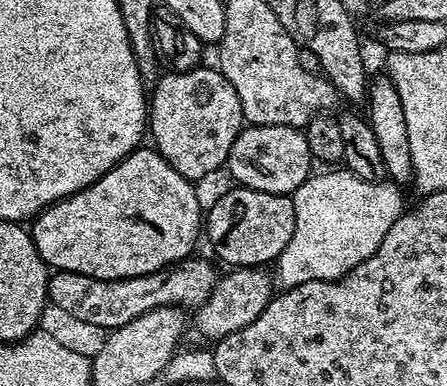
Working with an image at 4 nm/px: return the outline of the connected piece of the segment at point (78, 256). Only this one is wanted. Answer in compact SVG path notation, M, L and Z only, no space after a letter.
M137 148L110 172L76 194L47 206L36 215L30 233L36 250L49 267L69 270L102 280L146 276L184 261L193 253L196 237L202 234L202 206L191 181L183 178L154 148Z

